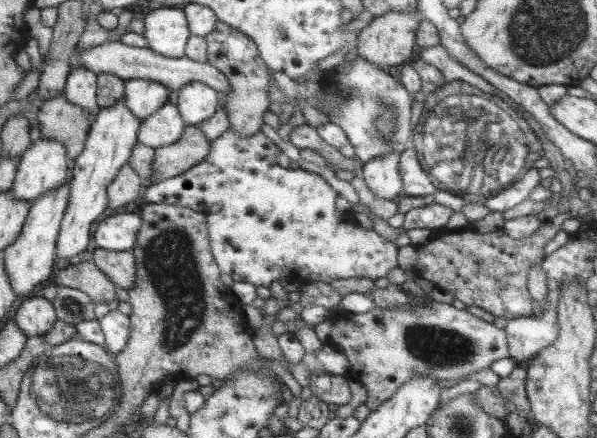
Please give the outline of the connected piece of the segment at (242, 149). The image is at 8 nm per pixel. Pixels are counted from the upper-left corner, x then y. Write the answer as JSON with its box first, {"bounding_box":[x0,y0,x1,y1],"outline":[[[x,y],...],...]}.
{"bounding_box":[145,129,398,288],"outline":[[[228,129],[212,142],[209,155],[204,162],[200,162],[197,166],[191,167],[182,175],[148,185],[145,193],[146,201],[148,201],[149,204],[189,207],[197,212],[206,212],[210,206],[220,203],[220,207],[222,207],[220,211],[213,214],[207,213],[209,242],[211,243],[214,259],[217,259],[217,264],[222,268],[222,273],[230,275],[234,282],[243,281],[250,283],[250,285],[256,285],[258,287],[263,285],[264,287],[269,288],[274,281],[283,280],[295,281],[300,286],[311,281],[324,281],[324,283],[330,284],[337,279],[350,279],[351,277],[367,277],[377,280],[380,279],[380,277],[386,277],[386,274],[390,269],[398,267],[398,247],[395,243],[386,239],[385,236],[378,235],[378,232],[374,231],[373,228],[370,228],[370,231],[364,233],[362,227],[356,227],[354,223],[346,223],[344,215],[336,213],[338,206],[336,204],[338,201],[338,193],[336,190],[332,189],[332,186],[328,185],[328,183],[324,181],[324,178],[320,177],[320,174],[307,171],[296,164],[286,167],[286,163],[278,163],[278,155],[280,155],[280,153],[282,153],[282,147],[278,147],[278,143],[274,143],[274,139],[270,139],[270,135],[265,135],[259,131],[254,135],[240,137],[233,133],[232,130]]]}

